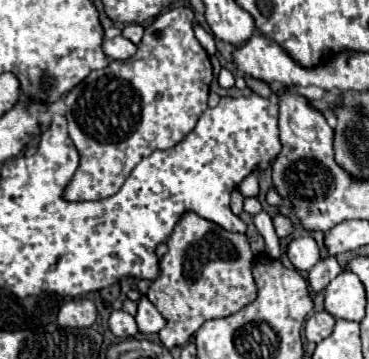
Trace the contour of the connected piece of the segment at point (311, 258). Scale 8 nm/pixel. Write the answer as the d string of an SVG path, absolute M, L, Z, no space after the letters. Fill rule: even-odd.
M311 236L293 238L287 244L287 258L297 270L311 270L319 262L319 246Z

